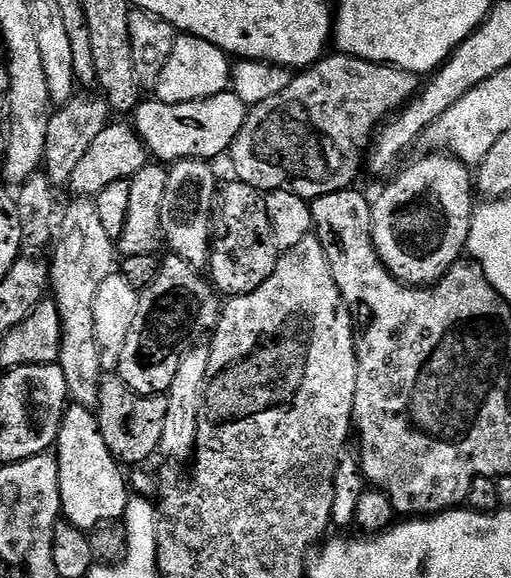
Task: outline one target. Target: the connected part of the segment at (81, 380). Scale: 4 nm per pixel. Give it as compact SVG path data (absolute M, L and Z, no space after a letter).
M72 202L76 203L69 205L68 212L64 215L64 228L61 231L59 228L51 252L50 295L62 321L58 362L66 377L71 402L77 407L95 409L102 372L98 357L98 337L94 337L94 297L98 297L98 285L102 285L106 277L114 274L115 267L112 266L118 260L118 251L113 239L106 237L106 229L102 229L102 220L98 218L95 202Z

